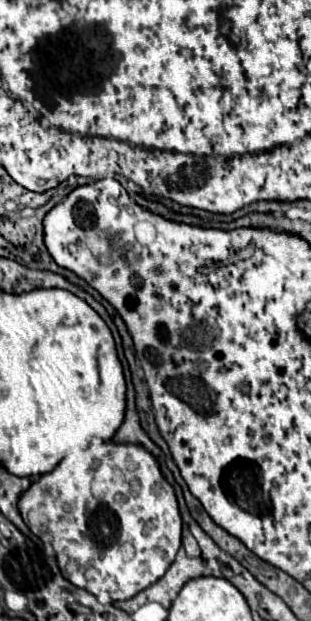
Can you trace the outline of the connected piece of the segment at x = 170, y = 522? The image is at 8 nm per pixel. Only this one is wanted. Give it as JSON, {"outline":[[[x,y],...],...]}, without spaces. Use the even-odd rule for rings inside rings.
{"outline":[[[101,442],[95,444],[89,456],[63,458],[53,472],[39,476],[39,480],[21,494],[19,510],[31,532],[53,546],[63,576],[101,602],[129,600],[155,584],[167,572],[182,546],[184,524],[177,498],[163,478],[157,460],[143,446]]]}

